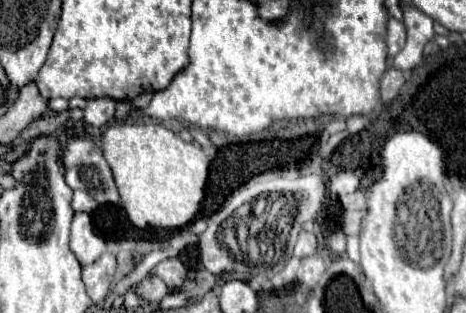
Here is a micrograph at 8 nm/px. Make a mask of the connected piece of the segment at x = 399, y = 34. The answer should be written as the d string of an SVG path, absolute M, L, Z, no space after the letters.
M390 18L388 20L388 34L386 34L386 42L388 42L388 62L392 62L392 58L396 56L396 52L400 52L400 48L404 46L406 40L406 28L400 20Z

